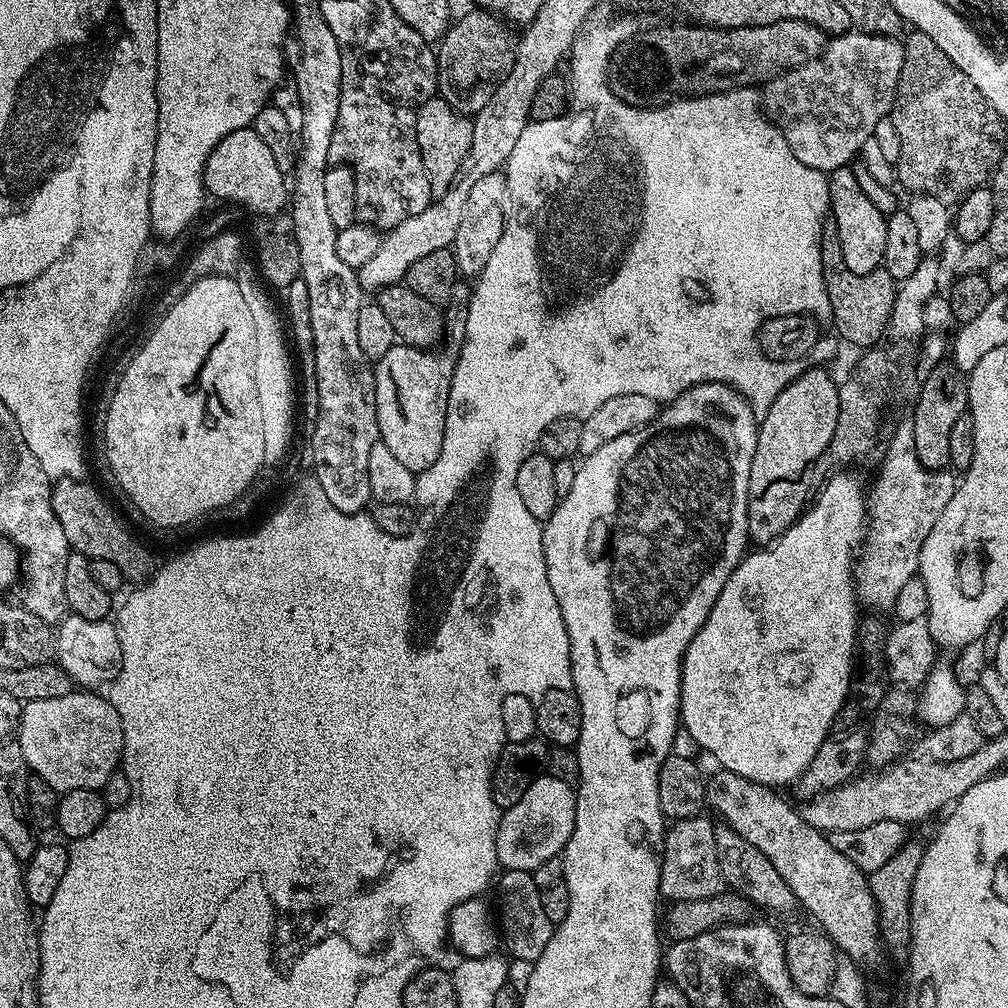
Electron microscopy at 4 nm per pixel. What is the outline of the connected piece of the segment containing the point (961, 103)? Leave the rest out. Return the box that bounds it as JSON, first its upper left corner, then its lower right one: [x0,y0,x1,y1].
[890,30,1002,202]

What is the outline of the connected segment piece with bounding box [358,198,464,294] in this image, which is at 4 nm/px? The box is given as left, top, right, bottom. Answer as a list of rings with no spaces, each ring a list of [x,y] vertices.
[[[437,199],[429,204],[426,210],[422,210],[422,214],[414,214],[410,218],[398,222],[398,226],[391,229],[381,239],[374,258],[367,260],[366,266],[358,269],[361,289],[365,293],[375,294],[381,288],[401,283],[404,275],[410,270],[410,266],[414,266],[414,262],[418,262],[418,258],[426,258],[426,254],[431,254],[434,250],[451,248],[454,238],[458,234],[458,225],[462,222],[463,209],[463,199]]]

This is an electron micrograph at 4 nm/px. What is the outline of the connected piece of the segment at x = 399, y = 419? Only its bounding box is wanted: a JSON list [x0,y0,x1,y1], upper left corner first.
[375,343,453,473]

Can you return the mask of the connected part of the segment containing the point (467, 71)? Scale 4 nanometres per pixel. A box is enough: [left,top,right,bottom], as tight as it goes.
[435,10,514,118]

